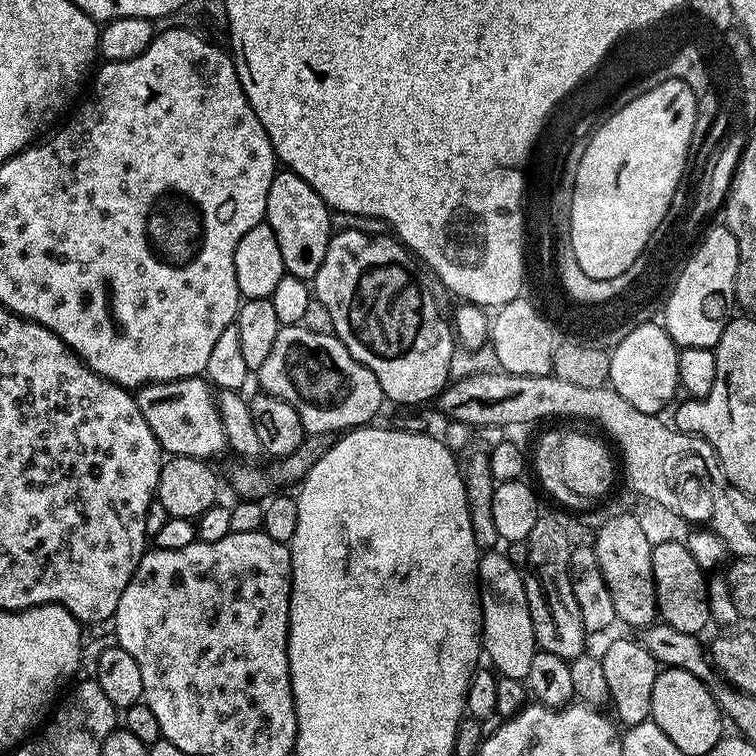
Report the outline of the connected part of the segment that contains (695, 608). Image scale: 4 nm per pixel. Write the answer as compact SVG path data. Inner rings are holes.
M664 542L652 549L652 569L656 583L656 606L661 621L682 634L695 636L710 624L706 572L695 561L685 543Z

